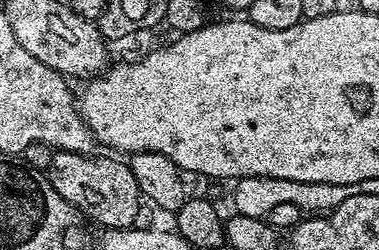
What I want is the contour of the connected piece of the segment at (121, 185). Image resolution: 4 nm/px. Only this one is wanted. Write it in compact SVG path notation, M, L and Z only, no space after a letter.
M55 150L52 157L52 165L48 165L45 171L45 177L52 185L52 189L56 189L56 193L60 193L60 197L64 197L64 201L68 201L68 205L72 205L74 210L86 215L94 223L99 223L102 229L117 229L120 227L132 227L139 222L138 206L143 206L144 200L142 190L136 185L136 177L132 177L132 169L129 162L120 160L118 157L110 157L114 159L94 159L93 154L81 155L80 153L72 153L71 151Z

